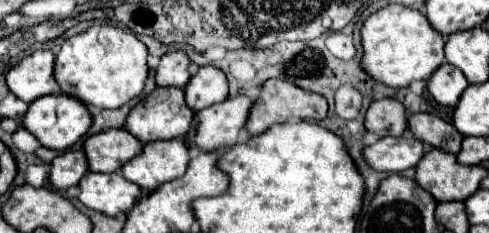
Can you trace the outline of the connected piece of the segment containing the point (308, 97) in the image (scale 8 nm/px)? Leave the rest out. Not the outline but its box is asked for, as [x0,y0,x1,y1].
[246,78,328,136]

